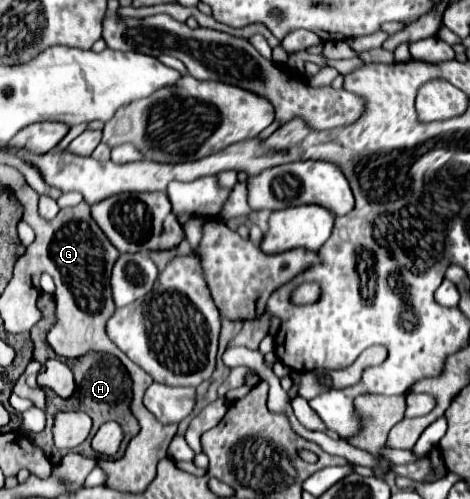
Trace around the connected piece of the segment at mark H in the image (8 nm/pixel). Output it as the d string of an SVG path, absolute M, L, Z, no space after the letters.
M89 353L87 355L87 363L71 363L69 361L69 367L71 367L71 371L75 375L75 395L71 395L69 399L61 399L61 397L55 397L55 395L47 397L47 409L49 409L47 427L41 433L31 435L31 441L37 447L41 447L51 461L55 461L55 445L53 445L53 439L51 439L53 417L55 417L55 413L65 411L65 409L77 409L77 411L85 411L87 415L91 415L91 419L93 419L93 433L95 433L95 429L99 425L103 425L107 421L117 421L123 427L123 431L125 431L125 439L123 439L123 445L121 445L121 449L125 451L127 443L141 429L137 419L135 419L135 415L131 413L131 399L133 399L131 385L133 383L131 383L131 377L129 377L127 369L123 367L123 363L117 357L105 355L105 353Z

